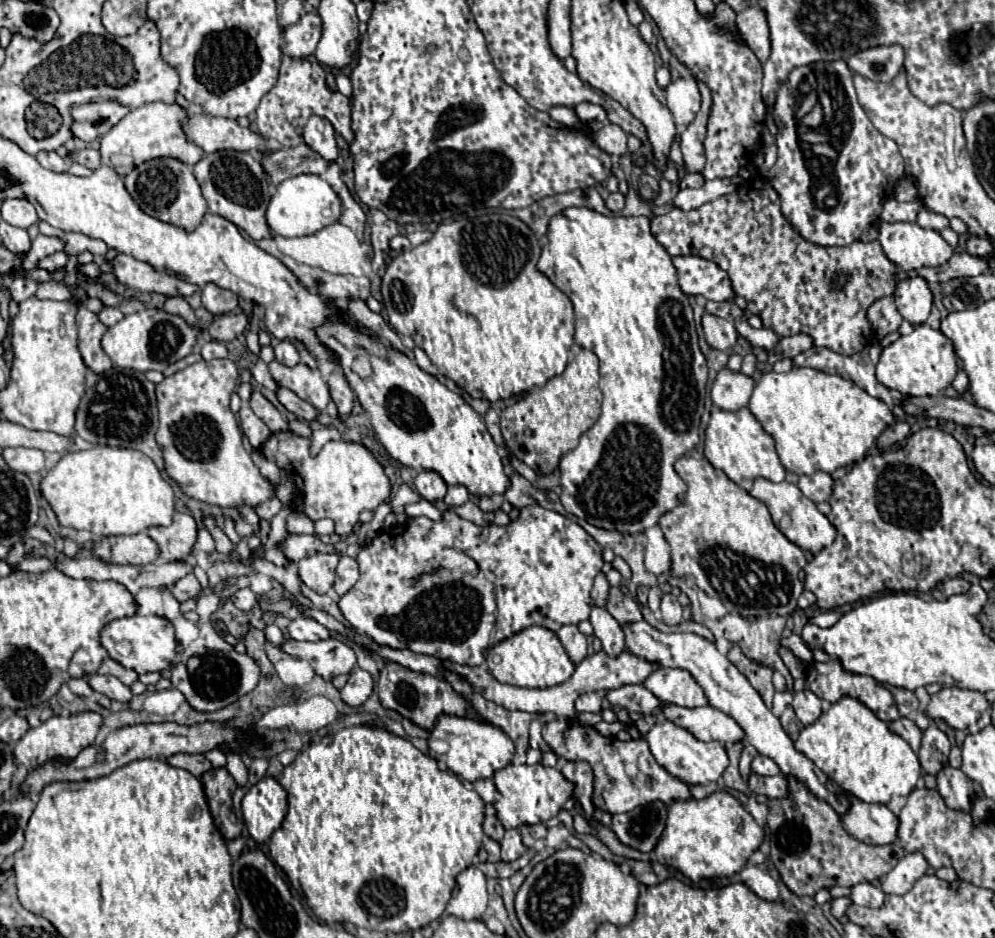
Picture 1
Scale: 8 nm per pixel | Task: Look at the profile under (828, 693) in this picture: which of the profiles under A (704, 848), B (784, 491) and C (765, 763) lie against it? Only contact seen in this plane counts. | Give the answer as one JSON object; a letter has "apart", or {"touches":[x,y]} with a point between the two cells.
{"A":"apart","B":"apart","C":"apart"}

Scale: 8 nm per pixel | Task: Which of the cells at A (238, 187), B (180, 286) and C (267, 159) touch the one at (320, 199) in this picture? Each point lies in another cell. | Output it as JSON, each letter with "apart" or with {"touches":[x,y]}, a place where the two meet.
{"A":{"touches":[266,209]},"B":"apart","C":{"touches":[295,175]}}

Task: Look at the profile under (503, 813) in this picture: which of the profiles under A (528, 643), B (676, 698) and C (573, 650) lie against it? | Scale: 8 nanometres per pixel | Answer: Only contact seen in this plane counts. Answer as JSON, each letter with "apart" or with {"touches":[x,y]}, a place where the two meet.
{"A":"apart","B":"apart","C":"apart"}

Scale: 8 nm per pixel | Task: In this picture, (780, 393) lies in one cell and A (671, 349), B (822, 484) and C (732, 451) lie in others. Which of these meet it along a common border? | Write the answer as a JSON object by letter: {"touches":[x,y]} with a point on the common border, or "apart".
{"A":"apart","B":{"touches":[815,471]},"C":{"touches":[771,435]}}

